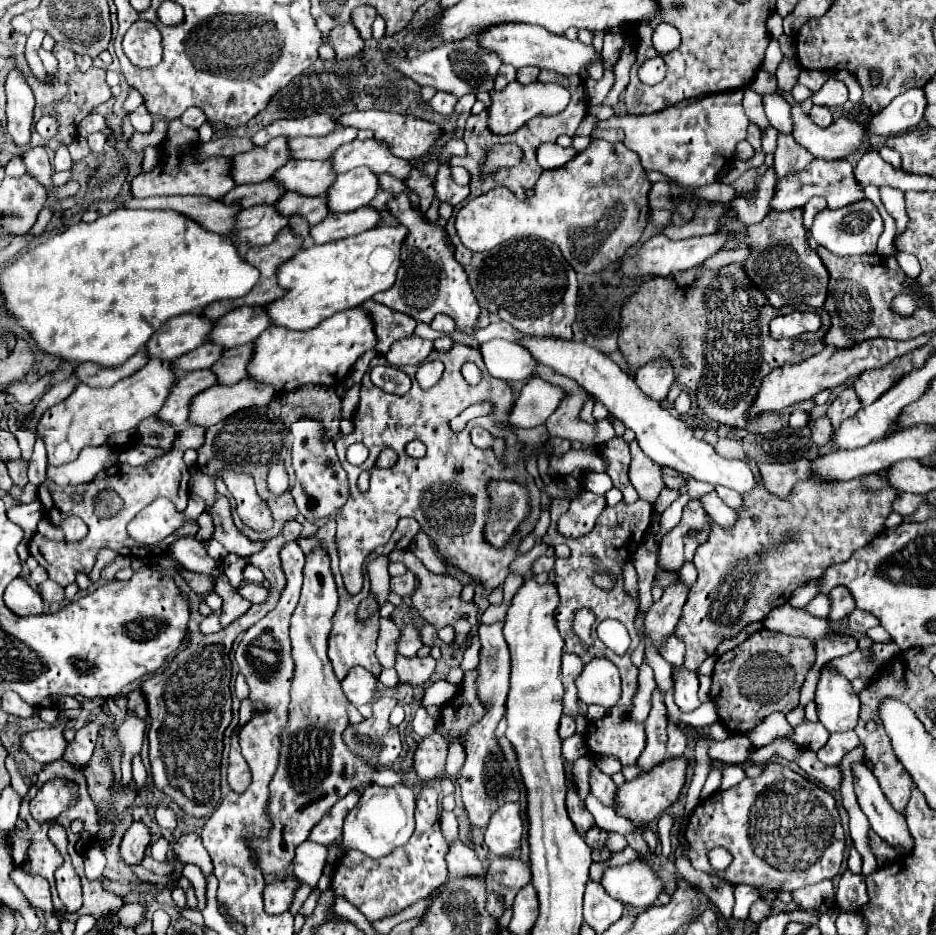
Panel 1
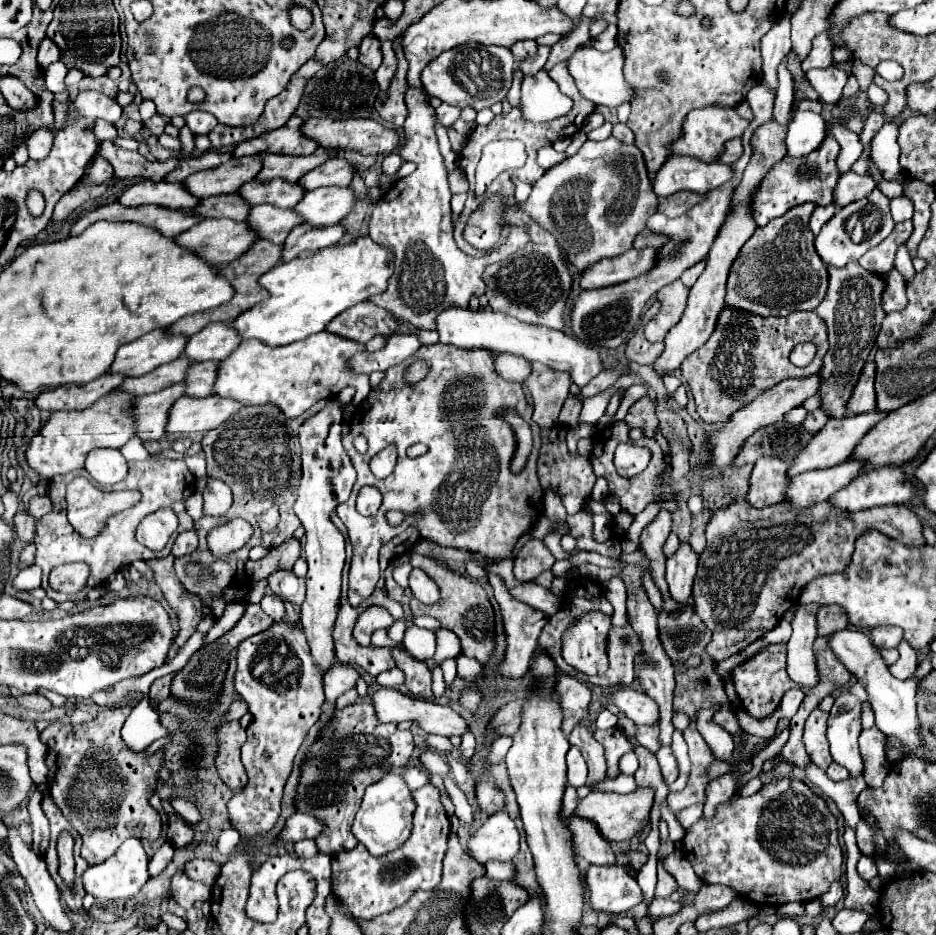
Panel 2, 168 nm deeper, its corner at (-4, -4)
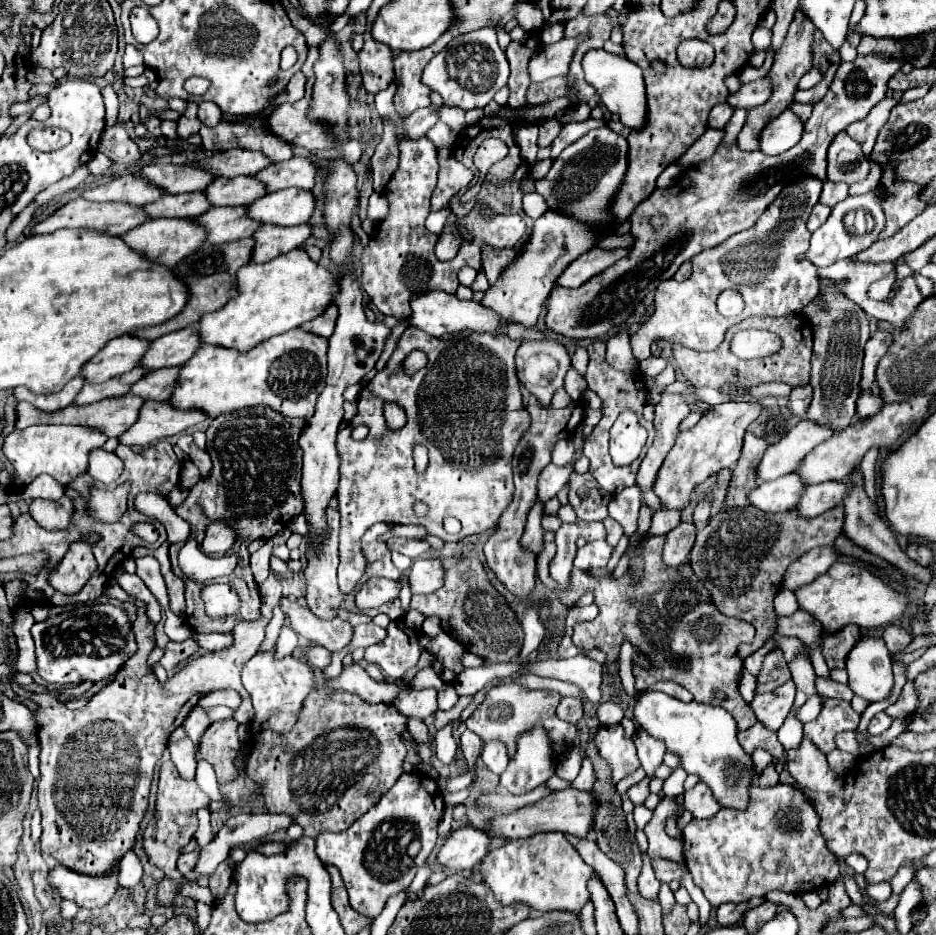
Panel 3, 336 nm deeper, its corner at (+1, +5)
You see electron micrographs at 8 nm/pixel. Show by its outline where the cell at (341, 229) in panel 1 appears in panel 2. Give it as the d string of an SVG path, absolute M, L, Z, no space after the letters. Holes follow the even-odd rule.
M334 224L334 226L326 226L326 228L316 228L312 230L310 226L296 226L290 230L286 242L284 242L284 254L282 254L282 260L284 262L290 262L294 260L300 252L304 250L320 250L320 248L326 248L326 246L332 246L336 244L342 236L346 234L346 230L340 226L340 224Z

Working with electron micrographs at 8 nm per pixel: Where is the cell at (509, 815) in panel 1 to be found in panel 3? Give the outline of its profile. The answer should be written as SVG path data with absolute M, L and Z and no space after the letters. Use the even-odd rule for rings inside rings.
M475 825L461 827L445 839L437 853L437 863L443 865L447 873L461 873L465 869L471 871L489 853L489 845L491 837L483 829Z

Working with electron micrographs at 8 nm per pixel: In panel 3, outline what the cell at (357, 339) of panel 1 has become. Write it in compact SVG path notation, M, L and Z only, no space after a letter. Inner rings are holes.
M297 327L255 345L247 353L217 345L201 345L193 359L183 365L171 403L179 409L197 407L211 419L253 405L269 405L285 417L309 419L325 387L325 377L327 339Z

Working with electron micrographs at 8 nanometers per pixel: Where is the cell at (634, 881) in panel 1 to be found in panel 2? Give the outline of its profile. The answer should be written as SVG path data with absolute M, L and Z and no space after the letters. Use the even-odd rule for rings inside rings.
M588 866L584 872L590 908L594 912L618 914L642 904L644 896L638 882L622 866Z

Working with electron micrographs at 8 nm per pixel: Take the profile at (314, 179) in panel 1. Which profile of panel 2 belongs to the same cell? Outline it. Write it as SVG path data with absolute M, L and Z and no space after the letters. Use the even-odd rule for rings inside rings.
M280 178L272 180L272 182L250 180L244 186L240 186L238 194L250 206L274 204L278 208L294 208L296 202L300 202L300 198L304 196L304 192L300 190L298 182L296 184L280 182Z

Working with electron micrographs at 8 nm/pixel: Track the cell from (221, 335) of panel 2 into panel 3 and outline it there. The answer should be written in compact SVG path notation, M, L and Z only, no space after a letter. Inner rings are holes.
M197 327L179 329L175 333L167 333L155 339L149 351L145 353L141 365L151 371L161 367L183 365L183 361L187 361L187 357L191 357L191 353L195 353L195 349L199 347L201 347L201 341L199 341Z

